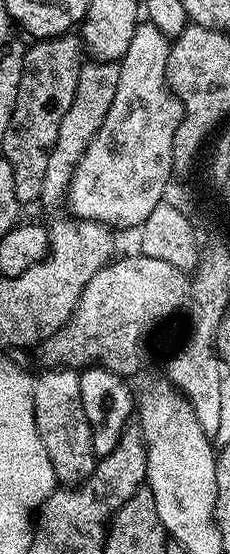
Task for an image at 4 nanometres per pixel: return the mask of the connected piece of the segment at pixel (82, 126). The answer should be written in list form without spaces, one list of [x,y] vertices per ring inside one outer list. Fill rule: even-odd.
[[[88,61],[81,66],[78,89],[74,89],[74,101],[70,101],[70,109],[66,109],[66,117],[62,117],[62,125],[58,125],[58,141],[54,141],[54,149],[50,149],[50,161],[46,165],[46,178],[42,181],[39,198],[41,204],[52,207],[67,196],[75,167],[110,110],[114,93],[117,92],[118,75],[119,69],[114,63]]]

